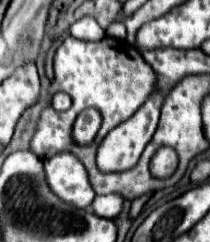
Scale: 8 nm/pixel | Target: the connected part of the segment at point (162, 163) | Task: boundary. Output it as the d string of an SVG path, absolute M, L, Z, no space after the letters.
M160 148L152 158L152 174L168 176L176 170L176 152L172 148Z

